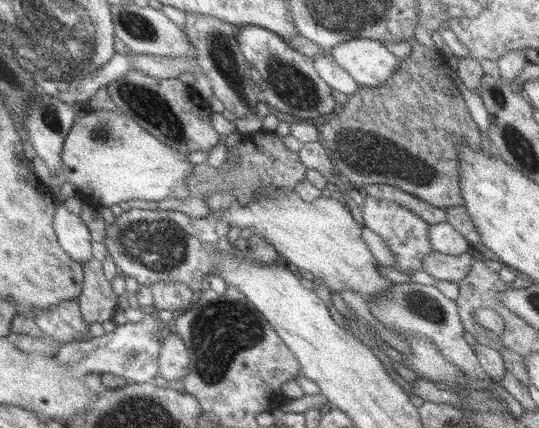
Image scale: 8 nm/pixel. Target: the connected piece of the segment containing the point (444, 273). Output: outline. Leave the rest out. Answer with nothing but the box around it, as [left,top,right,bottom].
[421,250,475,283]

